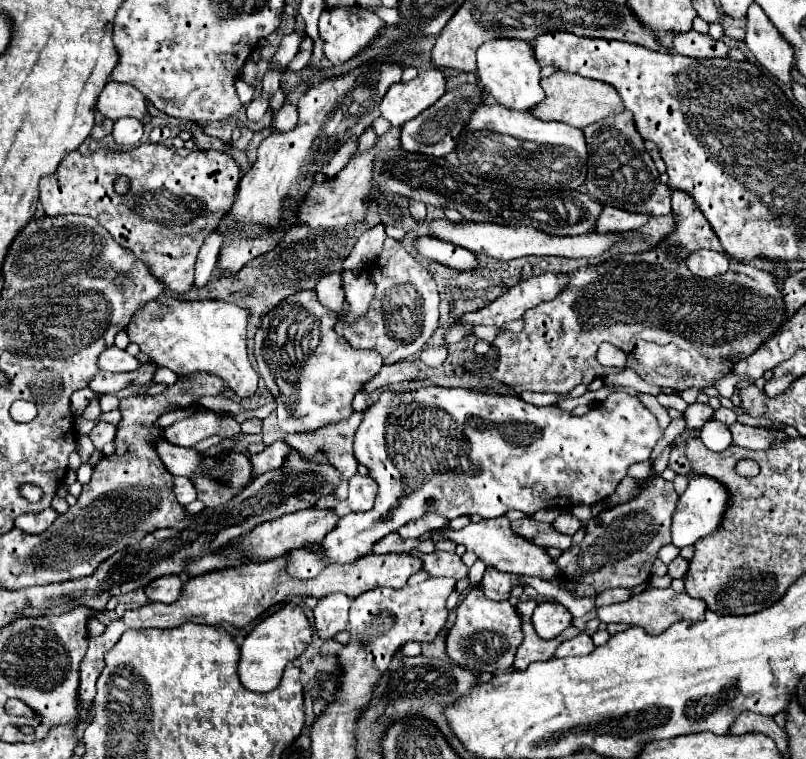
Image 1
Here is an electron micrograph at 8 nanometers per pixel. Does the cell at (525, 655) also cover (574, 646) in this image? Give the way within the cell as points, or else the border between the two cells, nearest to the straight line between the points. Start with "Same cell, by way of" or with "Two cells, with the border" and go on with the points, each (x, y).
Two cells, with the border (555, 656), (556, 649), (558, 649), (558, 647), (565, 640), (573, 639), (574, 637), (576, 637), (576, 635), (579, 635), (581, 632)

